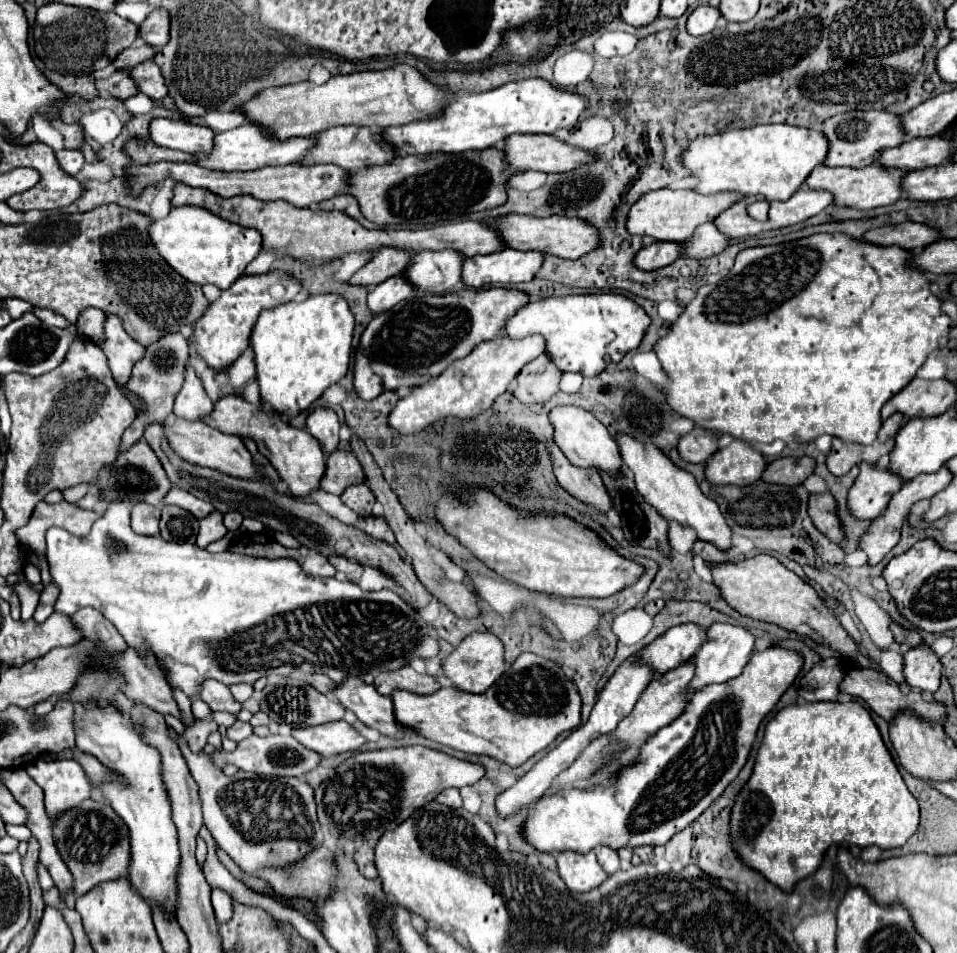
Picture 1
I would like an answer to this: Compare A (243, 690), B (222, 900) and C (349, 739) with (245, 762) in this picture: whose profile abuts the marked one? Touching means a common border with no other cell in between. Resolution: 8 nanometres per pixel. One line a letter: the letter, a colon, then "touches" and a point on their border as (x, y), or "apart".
A: apart
B: apart
C: touches (307, 748)

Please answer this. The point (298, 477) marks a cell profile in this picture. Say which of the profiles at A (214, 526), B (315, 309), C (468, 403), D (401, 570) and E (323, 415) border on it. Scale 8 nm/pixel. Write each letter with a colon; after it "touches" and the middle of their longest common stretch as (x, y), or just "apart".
A: apart
B: touches (278, 414)
C: apart
D: touches (295, 496)
E: touches (313, 437)

